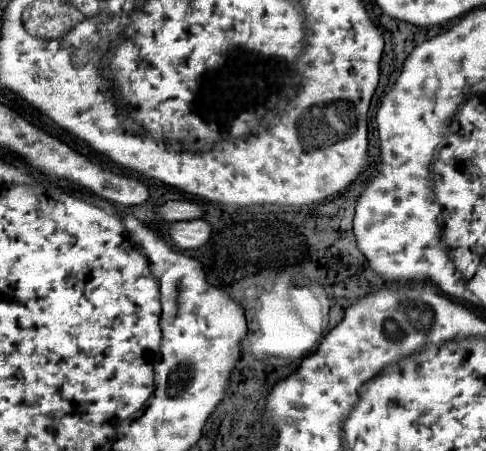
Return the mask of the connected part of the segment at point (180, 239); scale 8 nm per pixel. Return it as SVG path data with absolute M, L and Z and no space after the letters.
M183 220L173 222L169 228L169 238L175 248L179 250L193 250L201 248L211 236L211 228L205 220Z

